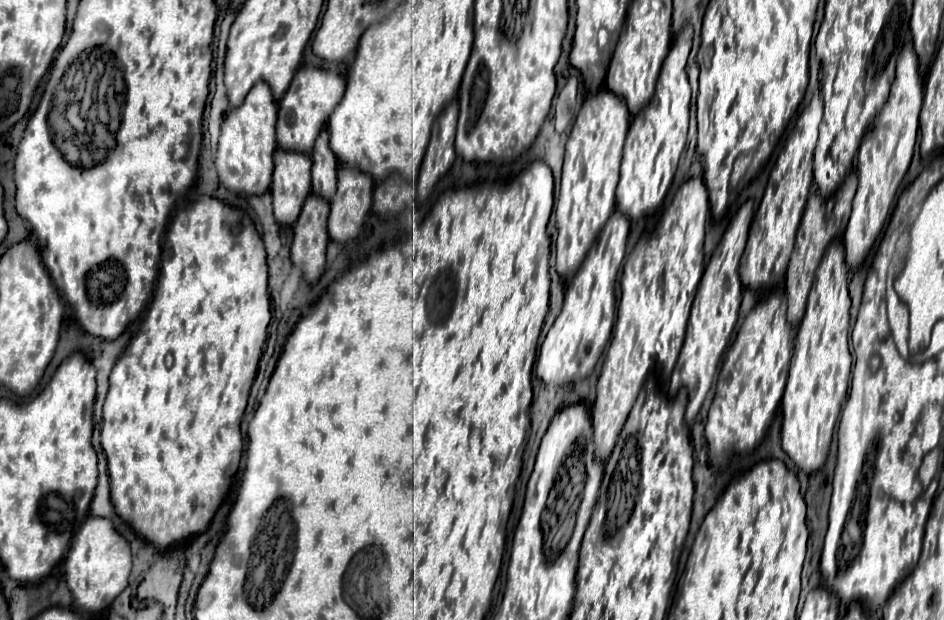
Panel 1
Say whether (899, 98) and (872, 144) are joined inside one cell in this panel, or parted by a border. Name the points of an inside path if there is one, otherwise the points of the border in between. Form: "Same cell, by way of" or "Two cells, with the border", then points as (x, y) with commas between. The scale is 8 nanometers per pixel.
Same cell, by way of (884, 120)

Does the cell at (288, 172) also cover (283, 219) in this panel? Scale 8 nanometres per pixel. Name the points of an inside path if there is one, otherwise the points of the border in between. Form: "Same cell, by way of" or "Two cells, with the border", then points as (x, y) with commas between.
Same cell, by way of (288, 195)

